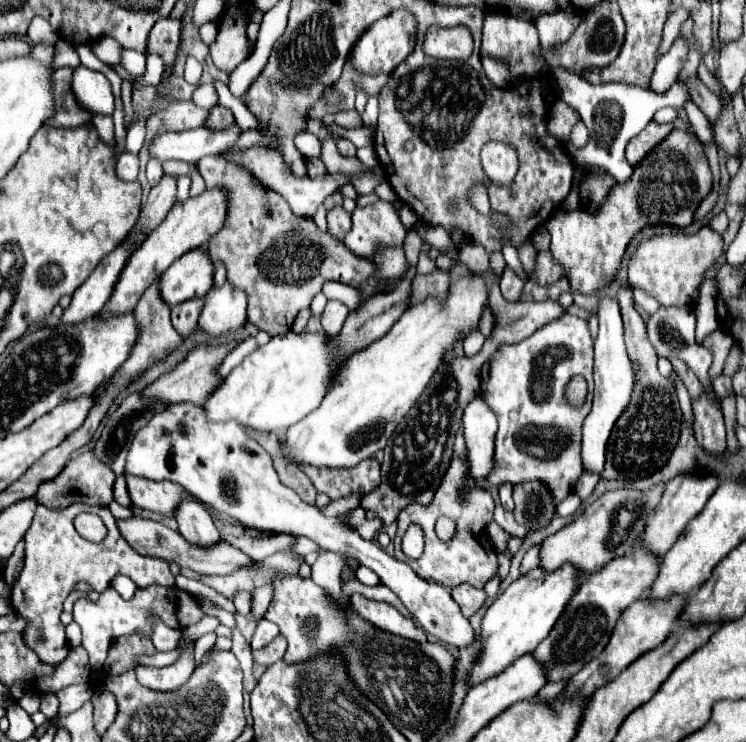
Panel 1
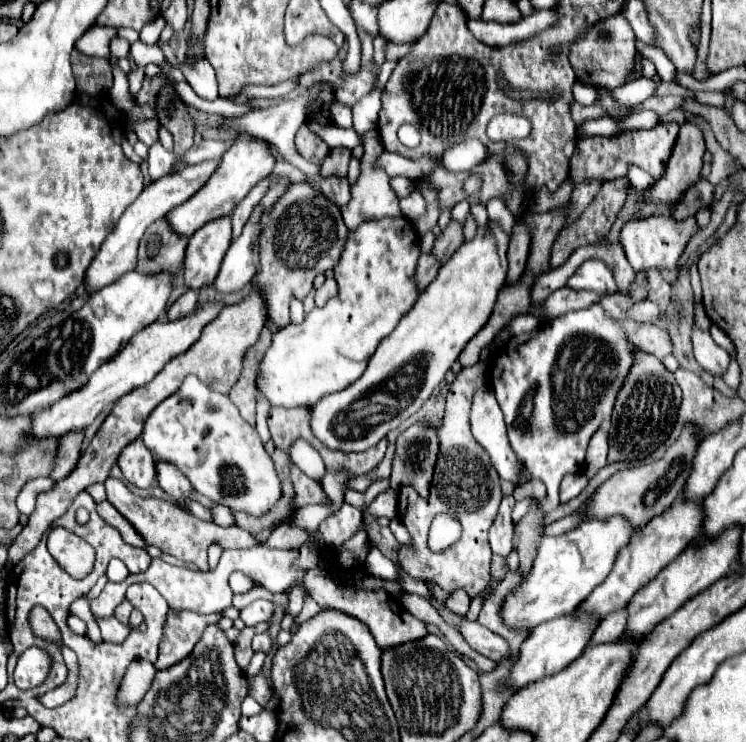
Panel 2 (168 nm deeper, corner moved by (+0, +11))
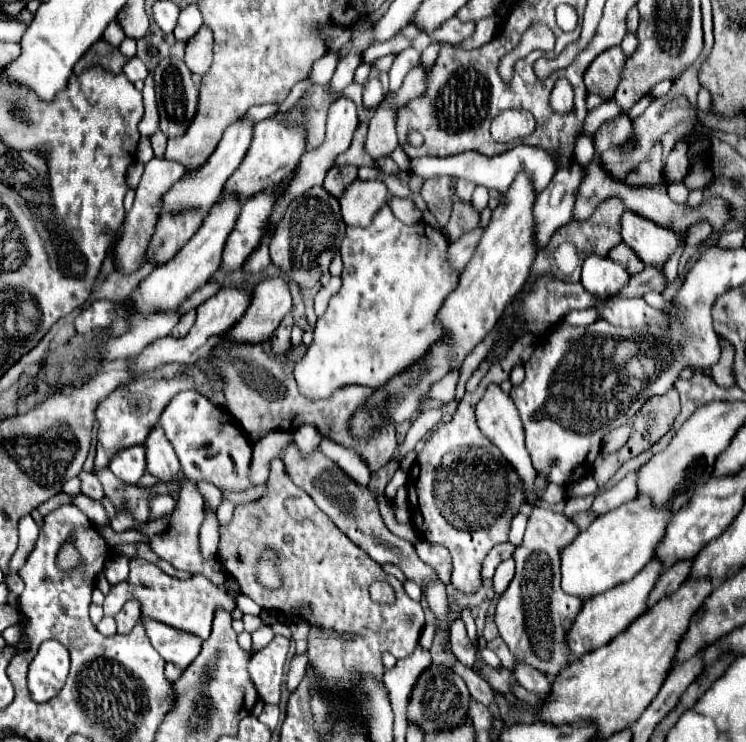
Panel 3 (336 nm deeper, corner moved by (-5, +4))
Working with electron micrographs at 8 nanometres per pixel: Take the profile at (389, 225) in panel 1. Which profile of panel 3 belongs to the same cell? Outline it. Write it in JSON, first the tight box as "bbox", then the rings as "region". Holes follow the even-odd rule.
{"bbox":[339,181,387,227],"region":[[[353,181],[339,195],[343,221],[353,227],[367,227],[375,211],[387,203],[387,187],[383,181]]]}

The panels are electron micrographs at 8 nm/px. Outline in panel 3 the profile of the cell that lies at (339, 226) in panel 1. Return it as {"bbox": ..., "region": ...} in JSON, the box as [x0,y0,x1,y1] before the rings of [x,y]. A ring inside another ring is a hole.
{"bbox":[323,165,357,197],"region":[[[355,165],[333,167],[333,169],[327,173],[323,187],[325,187],[331,195],[339,197],[339,193],[343,193],[343,189],[345,189],[349,183],[353,183],[355,179],[357,179],[357,167],[355,167]]]}

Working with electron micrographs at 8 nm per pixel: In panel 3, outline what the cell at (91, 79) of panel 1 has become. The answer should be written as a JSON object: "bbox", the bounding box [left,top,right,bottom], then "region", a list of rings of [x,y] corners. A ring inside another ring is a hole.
{"bbox":[125,57,147,81],"region":[[[135,57],[135,59],[131,59],[127,65],[125,65],[125,75],[131,79],[131,81],[137,81],[137,79],[145,79],[147,77],[147,67],[145,67],[145,63],[139,59],[139,57]]]}

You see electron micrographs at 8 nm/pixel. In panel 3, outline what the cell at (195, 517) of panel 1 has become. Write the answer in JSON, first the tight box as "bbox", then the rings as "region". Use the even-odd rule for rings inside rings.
{"bbox":[145,425,181,481],"region":[[[157,425],[151,429],[151,433],[147,435],[145,443],[145,457],[147,457],[147,471],[163,481],[171,481],[171,477],[175,477],[181,469],[179,459],[169,443],[169,439],[165,437],[163,429]]]}

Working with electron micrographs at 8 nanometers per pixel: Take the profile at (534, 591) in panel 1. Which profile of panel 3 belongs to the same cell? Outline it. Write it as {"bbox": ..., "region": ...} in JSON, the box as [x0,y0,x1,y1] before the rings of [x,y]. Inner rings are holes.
{"bbox":[563,495,671,599],"region":[[[637,495],[617,509],[599,515],[587,531],[579,533],[577,539],[563,549],[563,591],[567,591],[569,595],[579,595],[581,599],[589,599],[591,595],[599,595],[615,587],[615,583],[633,579],[655,557],[655,549],[665,537],[669,519],[671,511],[655,507],[655,503],[647,495]]]}

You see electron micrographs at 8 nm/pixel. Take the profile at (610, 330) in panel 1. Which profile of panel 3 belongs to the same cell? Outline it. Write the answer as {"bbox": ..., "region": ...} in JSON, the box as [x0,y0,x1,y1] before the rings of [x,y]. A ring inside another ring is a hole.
{"bbox":[581,255,631,297],"region":[[[589,255],[583,263],[581,283],[587,291],[593,291],[599,297],[617,295],[629,279],[631,275],[627,273],[627,269],[609,257]]]}

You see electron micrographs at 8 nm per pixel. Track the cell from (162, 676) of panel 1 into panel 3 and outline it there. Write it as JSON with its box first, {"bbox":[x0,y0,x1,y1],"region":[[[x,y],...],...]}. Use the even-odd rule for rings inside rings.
{"bbox":[141,619,201,667],"region":[[[143,619],[141,625],[153,649],[165,661],[171,661],[179,667],[189,667],[201,651],[201,639],[195,639],[193,635],[183,635],[173,627],[163,627],[161,623],[153,623],[153,619]]]}

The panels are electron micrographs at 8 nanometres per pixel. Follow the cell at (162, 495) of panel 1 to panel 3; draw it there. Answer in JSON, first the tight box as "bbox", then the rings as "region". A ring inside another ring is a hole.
{"bbox":[109,445,145,483],"region":[[[133,445],[115,453],[109,463],[113,475],[125,483],[137,483],[139,477],[145,473],[145,451],[141,445]]]}

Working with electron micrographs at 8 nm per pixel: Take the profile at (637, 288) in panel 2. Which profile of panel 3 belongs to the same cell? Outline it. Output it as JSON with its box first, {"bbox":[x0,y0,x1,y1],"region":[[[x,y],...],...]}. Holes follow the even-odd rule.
{"bbox":[619,265,667,297],"region":[[[649,265],[639,275],[633,275],[633,283],[627,283],[627,287],[619,295],[621,297],[643,297],[647,291],[661,293],[665,287],[667,287],[667,277],[663,269]]]}

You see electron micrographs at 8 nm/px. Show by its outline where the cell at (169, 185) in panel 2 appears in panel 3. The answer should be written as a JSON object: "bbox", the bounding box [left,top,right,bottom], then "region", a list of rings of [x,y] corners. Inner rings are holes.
{"bbox":[161,117,255,213],"region":[[[241,117],[231,127],[227,127],[227,131],[223,133],[221,143],[217,145],[217,149],[213,151],[209,161],[203,167],[199,167],[199,171],[187,173],[179,183],[175,183],[175,187],[171,187],[171,191],[167,191],[167,195],[163,197],[161,213],[167,213],[169,209],[181,211],[183,207],[199,207],[199,209],[207,211],[211,207],[211,203],[215,203],[217,197],[221,195],[221,191],[225,187],[225,181],[241,165],[241,161],[243,161],[243,157],[245,157],[245,153],[251,145],[251,139],[253,139],[253,127],[255,127],[255,123],[249,117]]]}

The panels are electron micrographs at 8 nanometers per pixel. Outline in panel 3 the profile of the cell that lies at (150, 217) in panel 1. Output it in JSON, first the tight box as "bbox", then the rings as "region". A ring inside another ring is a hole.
{"bbox":[155,57,197,137],"region":[[[165,57],[155,67],[155,91],[161,131],[169,137],[183,135],[197,109],[197,87],[191,71],[177,57]]]}

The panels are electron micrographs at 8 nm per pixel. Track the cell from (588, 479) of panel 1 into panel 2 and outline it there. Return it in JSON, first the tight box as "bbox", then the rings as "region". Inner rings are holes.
{"bbox":[586,428,608,478],"region":[[[600,428],[588,444],[586,452],[586,476],[592,478],[600,468],[606,466],[606,454],[608,454],[608,436],[606,430]]]}

